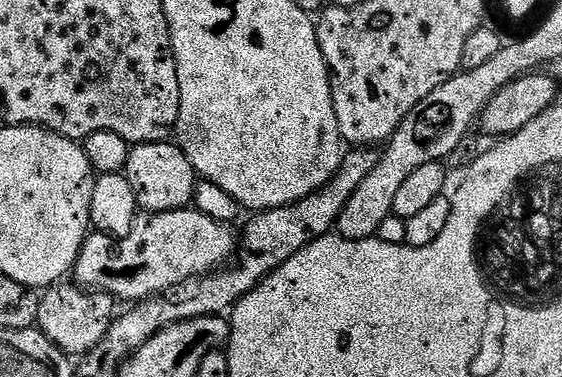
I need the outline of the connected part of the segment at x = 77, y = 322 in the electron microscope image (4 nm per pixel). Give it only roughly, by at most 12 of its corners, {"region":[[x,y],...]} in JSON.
{"region":[[74,283],[41,294],[36,325],[81,359],[116,316],[108,293]]}

